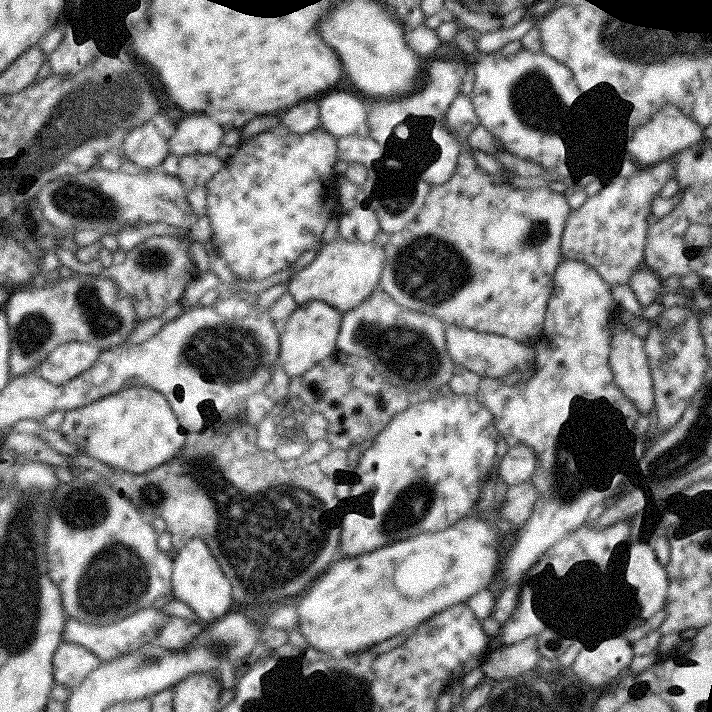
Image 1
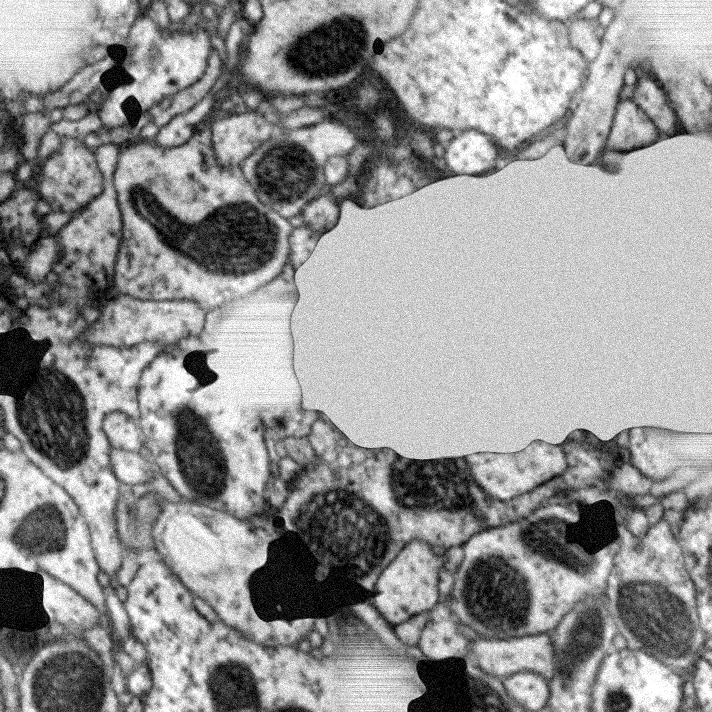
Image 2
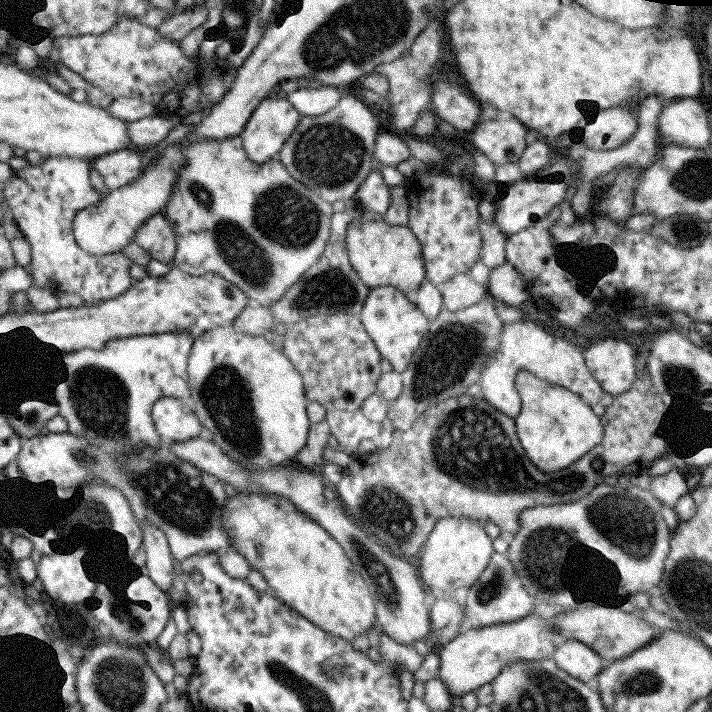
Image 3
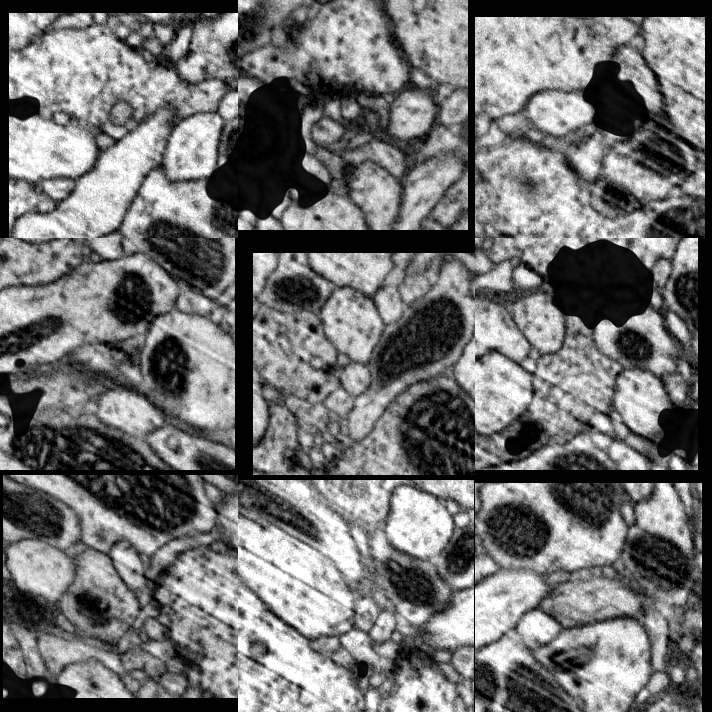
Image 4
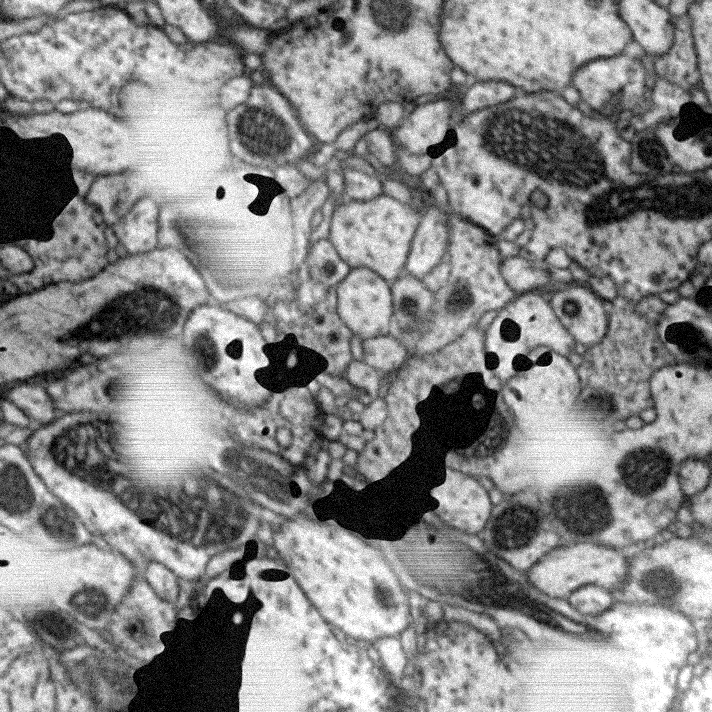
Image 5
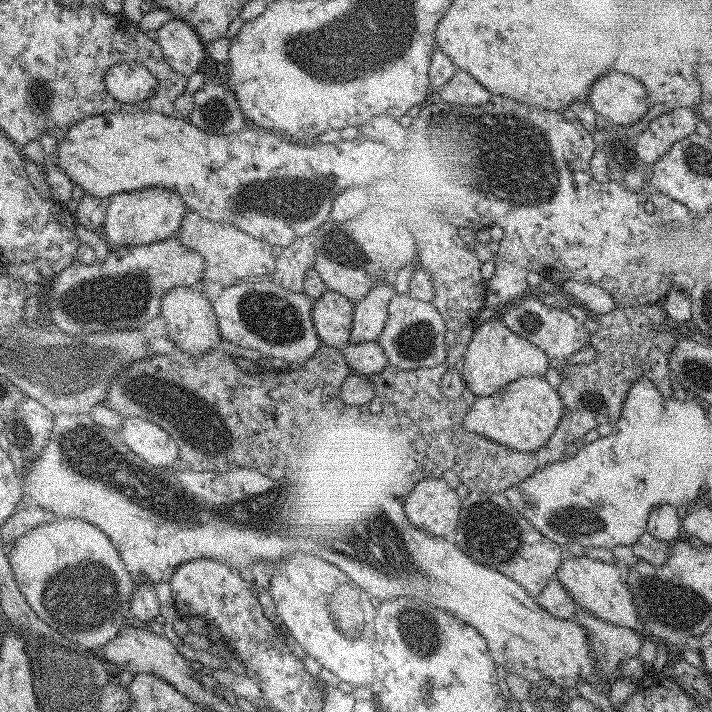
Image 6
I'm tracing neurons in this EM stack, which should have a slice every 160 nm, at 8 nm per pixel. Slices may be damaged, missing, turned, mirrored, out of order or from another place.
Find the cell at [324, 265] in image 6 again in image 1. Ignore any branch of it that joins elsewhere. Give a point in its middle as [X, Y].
[344, 274]

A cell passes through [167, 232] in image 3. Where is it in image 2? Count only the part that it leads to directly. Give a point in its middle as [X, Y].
[54, 390]

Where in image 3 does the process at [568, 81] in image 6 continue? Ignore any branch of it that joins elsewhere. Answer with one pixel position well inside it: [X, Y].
[529, 51]

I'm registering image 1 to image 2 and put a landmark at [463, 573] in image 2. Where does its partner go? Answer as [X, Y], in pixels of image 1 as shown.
[149, 554]

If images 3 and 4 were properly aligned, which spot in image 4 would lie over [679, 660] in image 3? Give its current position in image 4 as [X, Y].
[637, 626]

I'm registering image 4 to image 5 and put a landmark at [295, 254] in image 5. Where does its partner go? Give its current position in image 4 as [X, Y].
[281, 274]

